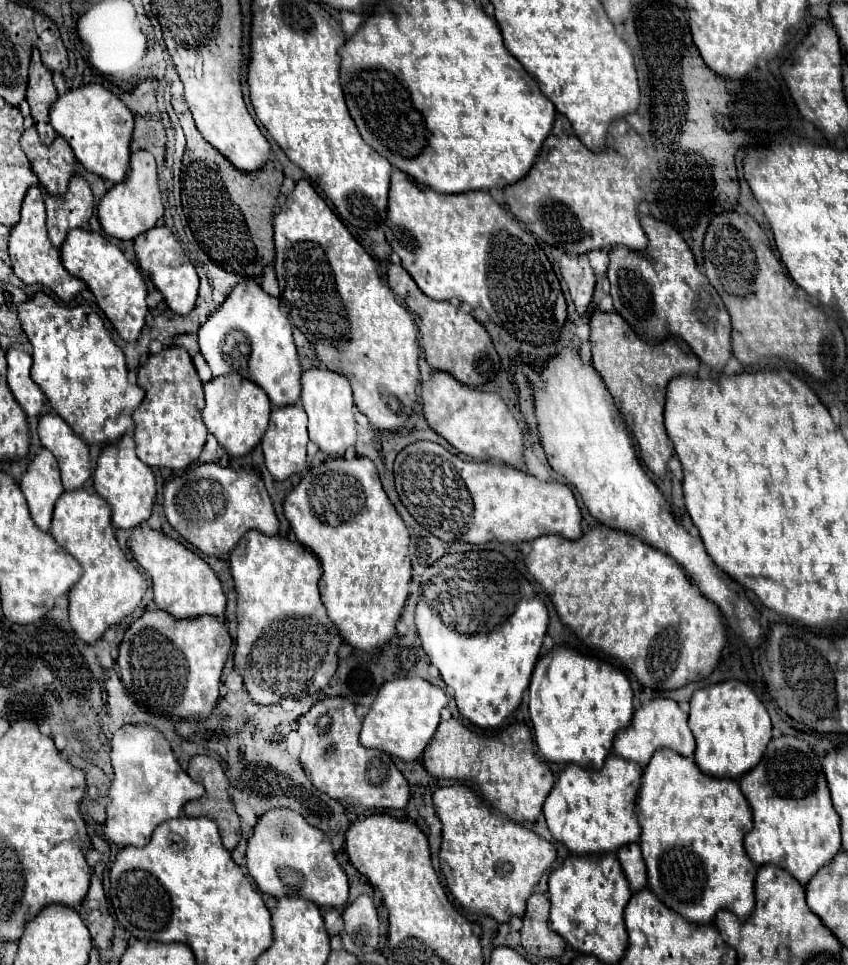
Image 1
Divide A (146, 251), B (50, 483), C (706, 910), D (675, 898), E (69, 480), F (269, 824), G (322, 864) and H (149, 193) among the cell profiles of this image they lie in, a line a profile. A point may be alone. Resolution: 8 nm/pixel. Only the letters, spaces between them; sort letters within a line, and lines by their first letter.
A
B
C D
E
F G
H

